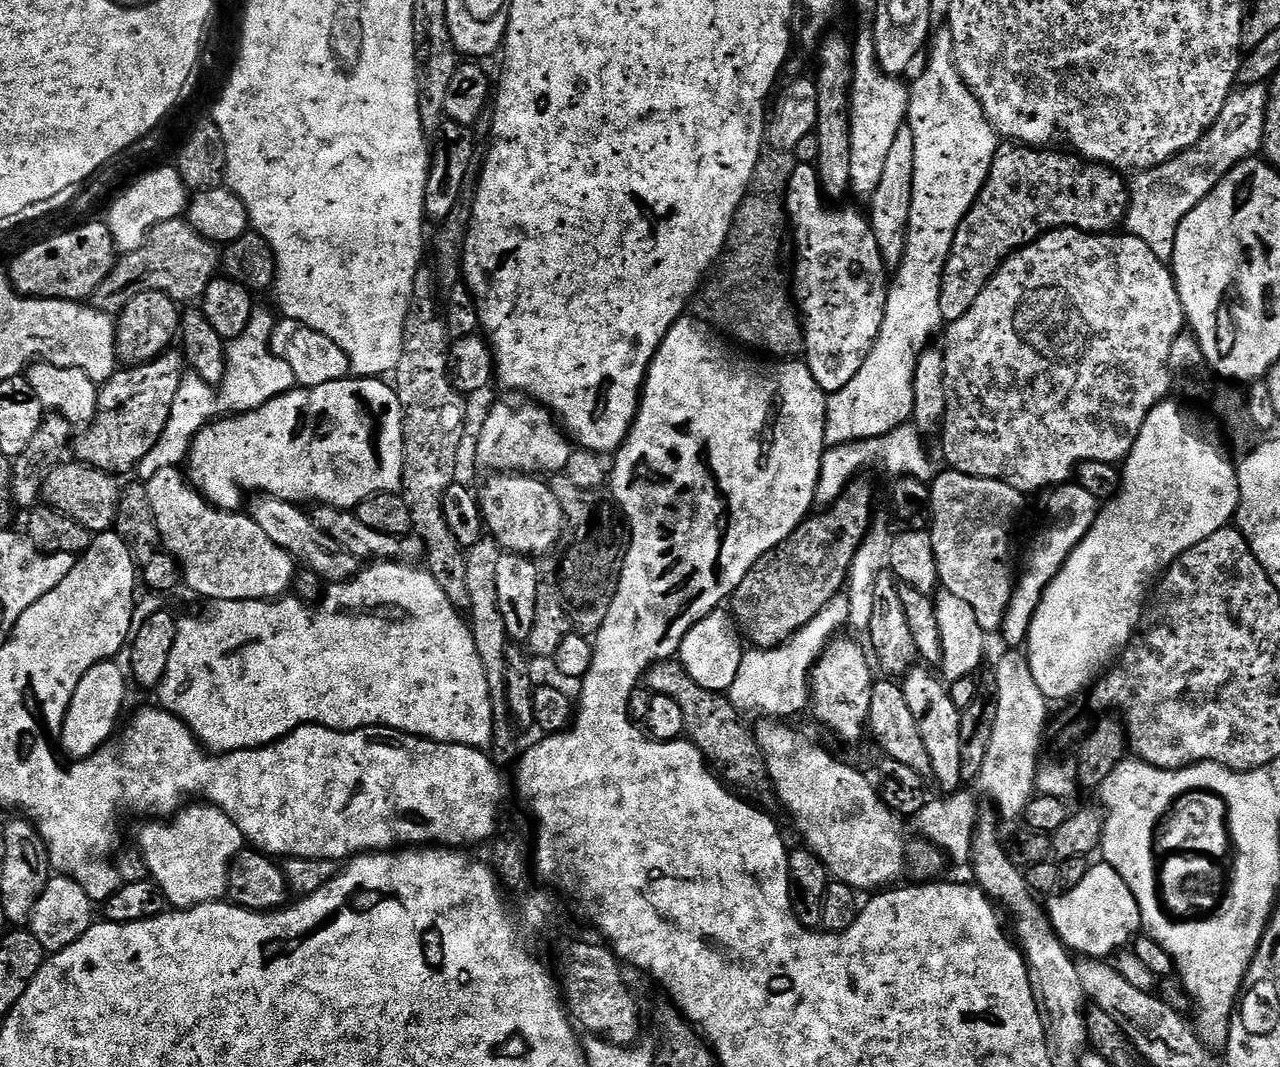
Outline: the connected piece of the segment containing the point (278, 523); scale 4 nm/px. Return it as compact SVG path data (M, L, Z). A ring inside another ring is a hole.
M257 495L250 509L250 515L262 530L266 530L266 538L274 542L282 550L291 554L293 561L305 564L312 572L325 576L325 581L339 582L351 577L357 571L358 560L342 550L342 547L334 538L328 536L318 528L311 515L305 513L303 507L297 506L291 500L280 500L277 496Z

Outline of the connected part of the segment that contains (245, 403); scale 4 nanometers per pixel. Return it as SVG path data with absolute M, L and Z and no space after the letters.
M253 311L244 333L227 345L227 368L220 389L206 383L198 374L185 373L174 396L166 427L137 468L136 476L140 481L147 484L150 478L158 474L158 470L183 465L192 448L193 438L206 424L225 415L254 412L266 402L297 387L294 370L290 370L290 366L286 366L286 362L272 350L272 332L277 323L277 317L272 317L270 313Z

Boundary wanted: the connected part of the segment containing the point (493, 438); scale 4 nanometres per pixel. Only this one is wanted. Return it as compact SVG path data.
M512 394L509 400L500 400L488 412L484 425L480 428L480 437L476 440L476 456L489 473L515 472L517 474L563 473L566 462L570 462L573 445L569 437L562 431L557 417L545 405L520 394Z

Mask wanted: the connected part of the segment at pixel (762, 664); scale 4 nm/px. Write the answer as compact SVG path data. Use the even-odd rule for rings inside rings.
M841 594L834 597L820 614L784 644L777 648L753 647L745 651L738 677L728 691L733 707L740 712L758 710L764 712L760 714L774 718L788 718L784 716L794 716L806 706L809 707L811 671L839 633L836 631L848 623L848 597Z

